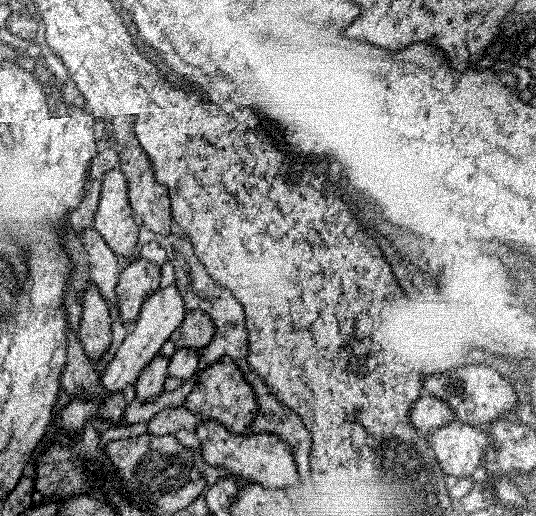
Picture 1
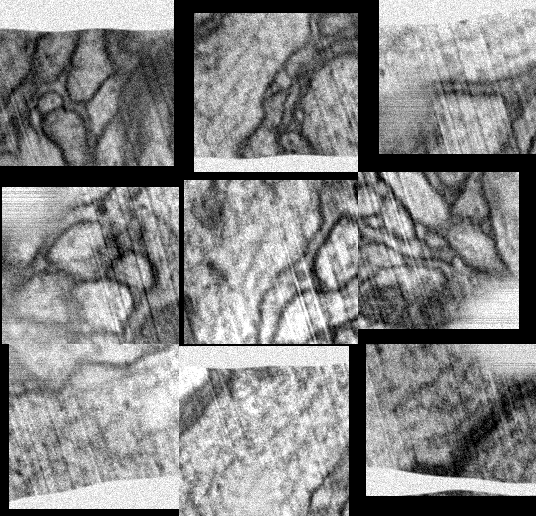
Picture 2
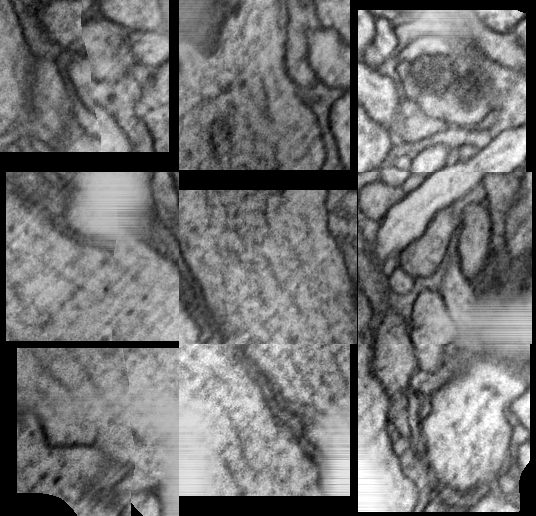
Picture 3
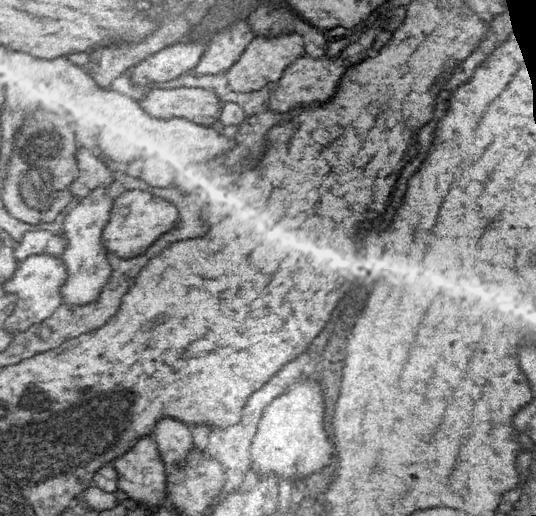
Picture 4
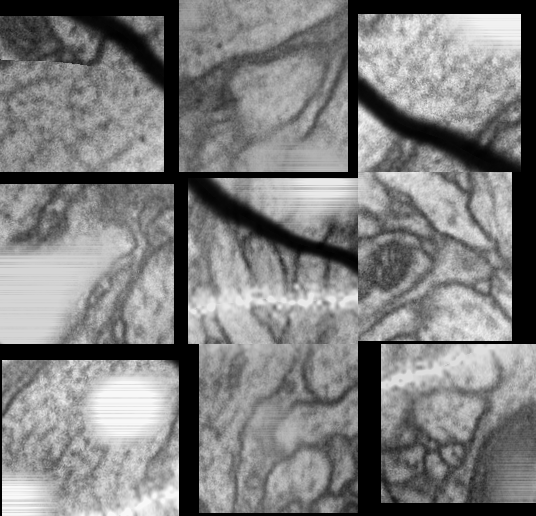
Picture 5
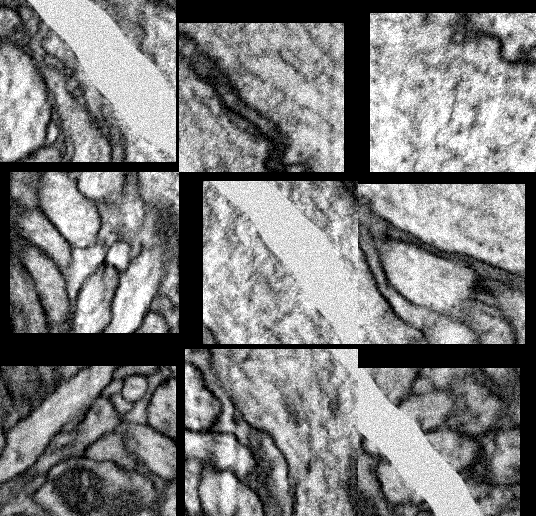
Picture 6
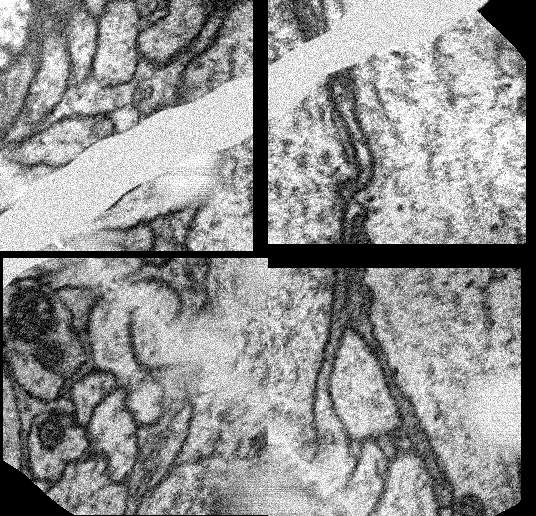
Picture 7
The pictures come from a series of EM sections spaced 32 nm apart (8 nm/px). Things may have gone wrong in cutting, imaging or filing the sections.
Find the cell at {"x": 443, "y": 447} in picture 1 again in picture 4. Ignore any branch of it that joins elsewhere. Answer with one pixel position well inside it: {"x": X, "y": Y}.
{"x": 141, "y": 475}

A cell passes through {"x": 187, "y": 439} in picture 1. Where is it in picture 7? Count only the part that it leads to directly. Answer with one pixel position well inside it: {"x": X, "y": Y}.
{"x": 76, "y": 300}

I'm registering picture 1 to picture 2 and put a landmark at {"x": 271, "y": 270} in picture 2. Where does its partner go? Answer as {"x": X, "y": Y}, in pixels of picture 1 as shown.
{"x": 298, "y": 408}

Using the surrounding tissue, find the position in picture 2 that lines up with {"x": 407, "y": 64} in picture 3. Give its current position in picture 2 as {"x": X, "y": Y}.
{"x": 358, "y": 310}

